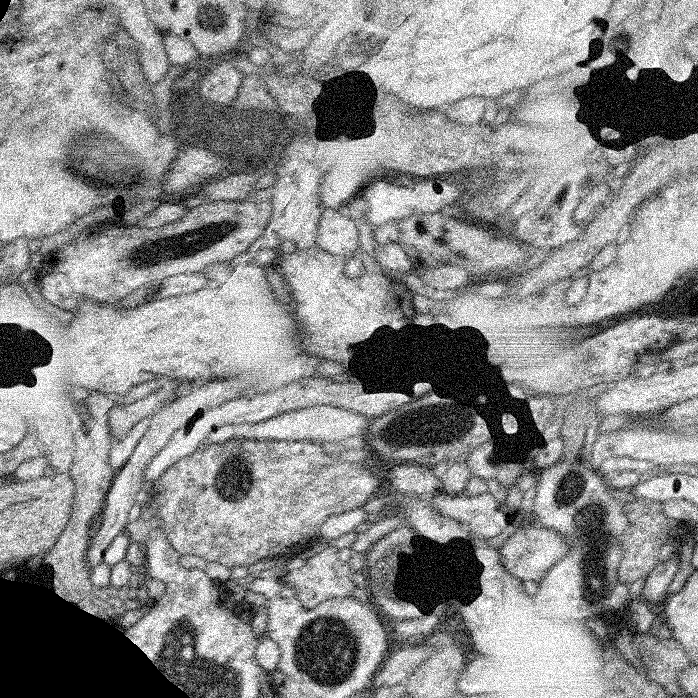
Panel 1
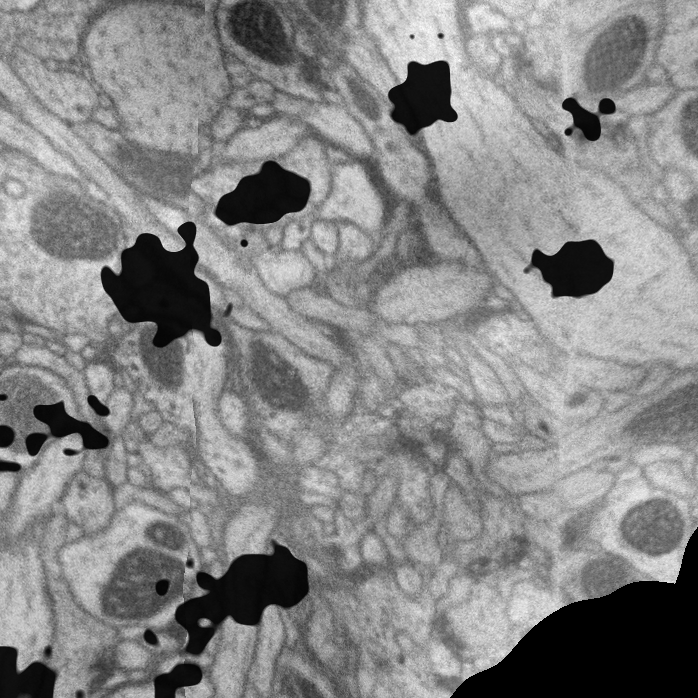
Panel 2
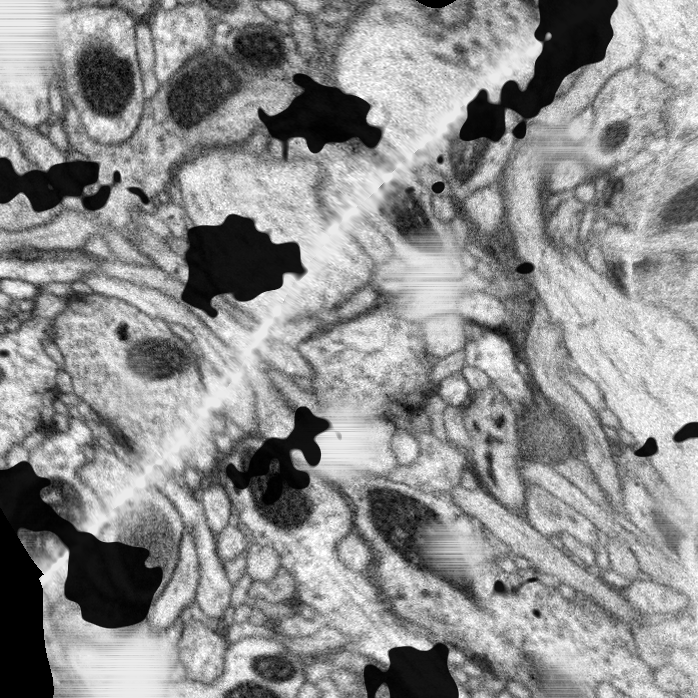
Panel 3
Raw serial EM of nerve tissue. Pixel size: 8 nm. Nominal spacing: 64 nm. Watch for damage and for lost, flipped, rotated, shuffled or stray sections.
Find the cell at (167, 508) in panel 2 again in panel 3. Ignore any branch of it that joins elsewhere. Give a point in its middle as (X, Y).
(325, 642)

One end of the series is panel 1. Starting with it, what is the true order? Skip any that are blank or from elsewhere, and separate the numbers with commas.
1, 3, 2

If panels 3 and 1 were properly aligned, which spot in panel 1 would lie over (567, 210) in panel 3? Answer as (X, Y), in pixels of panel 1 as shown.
(268, 78)

